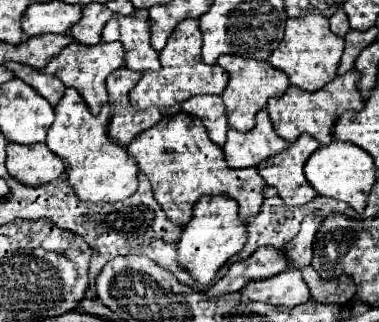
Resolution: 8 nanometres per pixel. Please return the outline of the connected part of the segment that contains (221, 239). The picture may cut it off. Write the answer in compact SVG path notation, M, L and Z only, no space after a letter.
M201 197L193 207L193 219L183 227L177 243L179 265L203 287L209 287L219 267L245 245L245 223L237 215L237 201L229 197Z

